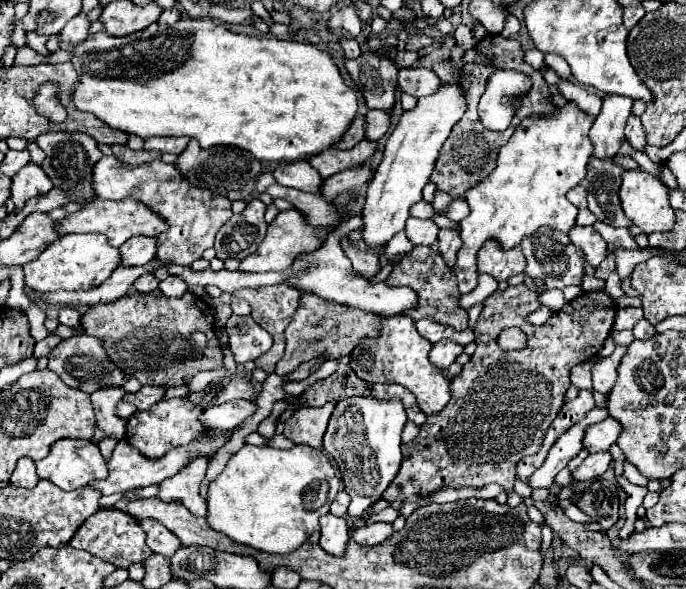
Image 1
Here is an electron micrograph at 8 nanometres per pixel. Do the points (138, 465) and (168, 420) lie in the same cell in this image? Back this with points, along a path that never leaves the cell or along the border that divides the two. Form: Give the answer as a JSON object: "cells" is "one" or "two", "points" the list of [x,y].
{"cells":"two","points":[[126,440],[146,458],[158,459],[168,454],[175,447],[189,446],[189,443],[207,437],[208,430]]}

